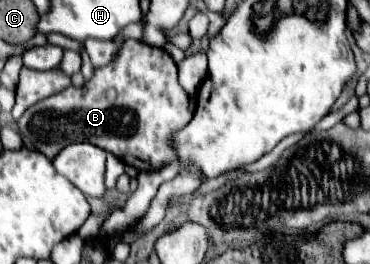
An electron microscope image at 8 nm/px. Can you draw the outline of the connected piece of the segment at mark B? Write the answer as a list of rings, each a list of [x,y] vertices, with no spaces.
[[[129,38],[127,42],[123,42],[123,48],[119,48],[119,52],[115,54],[115,60],[111,60],[111,64],[103,68],[97,68],[95,76],[89,82],[85,82],[83,88],[69,86],[57,92],[55,96],[41,100],[39,104],[33,104],[19,118],[17,124],[23,140],[41,154],[45,154],[49,160],[53,160],[57,152],[63,150],[67,144],[91,142],[115,154],[121,162],[125,162],[131,168],[137,168],[139,172],[153,172],[175,160],[171,156],[171,132],[179,132],[179,128],[183,128],[189,120],[189,96],[177,82],[177,66],[173,58],[163,48],[155,48]]]

